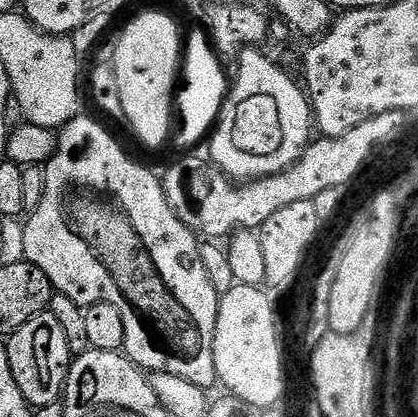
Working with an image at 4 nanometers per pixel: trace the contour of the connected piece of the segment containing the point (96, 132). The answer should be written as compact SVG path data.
M80 114L75 117L74 120L70 120L68 124L64 124L62 128L58 129L57 139L55 142L55 153L51 158L49 158L49 162L43 168L43 173L45 174L45 194L41 197L41 206L37 206L37 210L35 212L30 213L26 217L25 223L23 225L23 229L25 230L25 254L27 255L26 261L28 264L32 264L33 266L37 266L37 270L41 270L41 274L45 274L45 278L49 278L49 282L51 283L52 289L56 293L61 295L65 295L65 297L72 299L73 302L79 304L79 307L86 310L91 304L96 304L97 302L109 302L109 306L117 306L117 311L121 314L121 319L125 321L125 344L123 347L124 353L126 354L128 359L134 361L136 365L138 365L143 371L154 373L169 373L175 376L179 376L193 384L197 387L202 388L204 390L211 389L210 387L215 386L218 383L218 376L216 374L215 368L215 359L213 358L213 342L215 341L215 327L217 326L217 314L219 313L219 298L220 293L217 290L213 290L213 282L209 282L209 274L205 274L205 266L203 265L203 259L201 258L201 254L199 253L201 247L201 240L198 240L197 237L191 233L192 225L188 223L186 224L184 217L180 215L180 213L175 212L173 210L173 206L169 206L169 202L167 201L167 195L165 194L165 190L163 189L162 179L158 175L154 176L153 173L150 172L147 168L142 168L141 165L138 164L137 161L134 160L133 157L127 156L127 152L122 148L121 145L118 144L117 141L114 140L113 137L110 136L109 133L106 132L105 129L102 128L101 125L98 124L95 120L90 120L86 114Z

